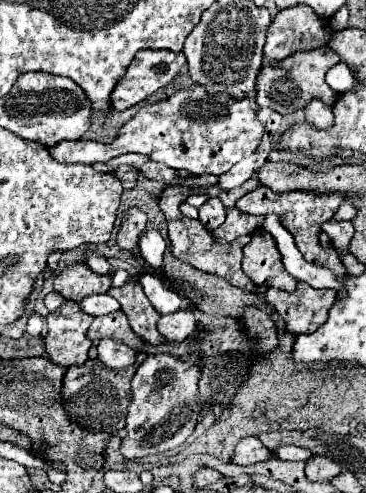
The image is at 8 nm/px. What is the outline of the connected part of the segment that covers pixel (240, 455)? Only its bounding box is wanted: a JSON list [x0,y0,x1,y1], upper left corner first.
[230,437,272,465]

